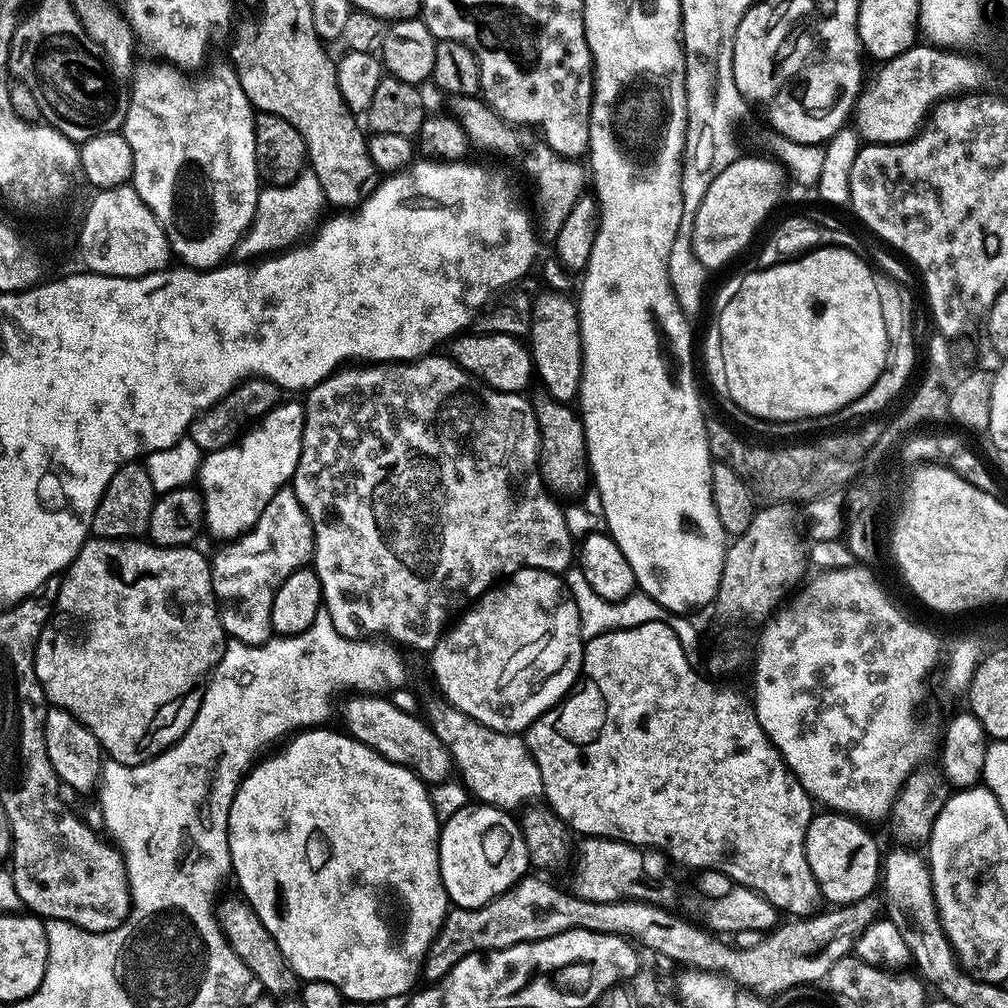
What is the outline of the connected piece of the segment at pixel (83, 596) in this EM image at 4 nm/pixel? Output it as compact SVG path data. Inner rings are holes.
M89 538L84 541L84 545L63 573L54 608L64 608L68 616L76 616L76 624L68 624L68 628L64 628L60 636L56 636L56 630L50 630L48 623L40 629L40 636L36 639L36 673L44 691L45 701L49 705L63 708L82 726L86 726L86 730L90 730L90 734L94 734L94 738L99 742L103 755L109 760L116 760L119 764L144 764L178 743L198 714L206 681L222 658L226 643L226 633L220 624L220 615L212 595L212 565L209 557L207 555L204 557L196 546L158 548L151 542L141 542L136 538L130 540Z

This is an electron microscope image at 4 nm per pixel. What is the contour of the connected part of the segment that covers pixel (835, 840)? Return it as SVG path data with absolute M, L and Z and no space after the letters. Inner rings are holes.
M824 810L813 815L810 826L806 830L806 862L810 862L810 870L820 887L821 897L832 906L847 906L862 898L873 895L877 891L878 881L882 876L882 851L876 840L867 832L859 819L842 812Z

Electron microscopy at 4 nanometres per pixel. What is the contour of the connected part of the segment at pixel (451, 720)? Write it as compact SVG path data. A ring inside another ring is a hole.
M439 703L429 706L426 723L444 744L455 771L456 768L460 771L459 779L464 787L479 803L513 810L543 797L542 774L538 774L538 766L523 735L487 728L457 708Z

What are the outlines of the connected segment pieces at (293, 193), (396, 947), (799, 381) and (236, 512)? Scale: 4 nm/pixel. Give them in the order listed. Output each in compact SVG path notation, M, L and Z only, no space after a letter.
M310 168L300 172L298 178L290 184L263 187L255 206L254 218L244 237L233 248L233 257L237 261L244 262L249 258L268 256L283 251L287 246L299 241L303 237L301 235L315 225L314 220L324 203L321 183Z
M328 726L301 730L288 742L289 744L281 752L276 752L273 756L265 755L259 762L253 763L244 773L244 778L236 787L232 799L228 815L228 840L232 872L240 883L239 891L243 899L258 914L259 921L270 931L287 964L301 981L330 982L331 985L338 987L339 992L350 1002L370 1001L378 1004L380 1000L396 998L404 993L407 995L413 989L412 983L415 982L416 976L418 980L421 975L428 947L440 933L444 917L450 911L450 901L440 873L442 822L437 818L432 805L429 785L412 769L390 762L382 754L370 750L370 746L352 739L343 731L331 732Z
M816 248L813 252L806 252L795 260L784 261L783 264L775 264L769 268L757 267L756 272L748 272L741 278L736 293L725 302L724 309L716 320L716 332L720 335L720 364L724 367L727 399L733 400L739 408L763 420L810 419L812 416L828 415L842 410L874 386L875 380L889 361L890 333L883 322L882 306L885 301L877 293L876 272L862 257L860 252L851 252L845 248Z
M292 398L289 404L281 402L271 408L230 446L201 459L198 491L204 497L204 526L217 536L217 541L231 542L250 531L270 498L295 476L303 433L304 405Z

